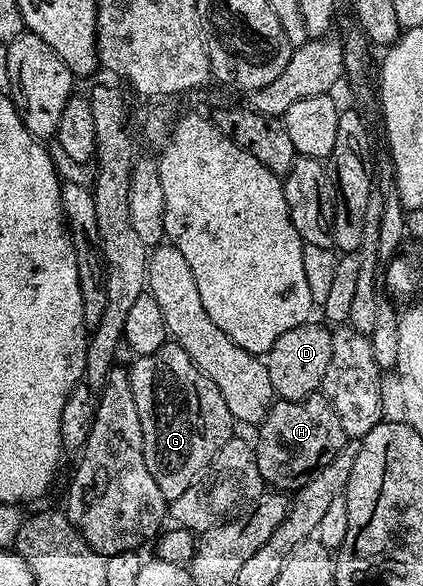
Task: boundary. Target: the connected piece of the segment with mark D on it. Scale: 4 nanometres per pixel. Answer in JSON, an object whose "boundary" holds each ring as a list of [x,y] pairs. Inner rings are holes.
{"boundary":[[[308,322],[301,326],[293,326],[293,330],[285,330],[285,334],[281,334],[281,338],[277,338],[277,342],[273,342],[273,346],[265,353],[269,382],[273,382],[273,390],[280,400],[304,400],[307,396],[316,395],[323,387],[325,370],[329,370],[329,358],[333,354],[332,329],[326,323],[315,323]]]}

